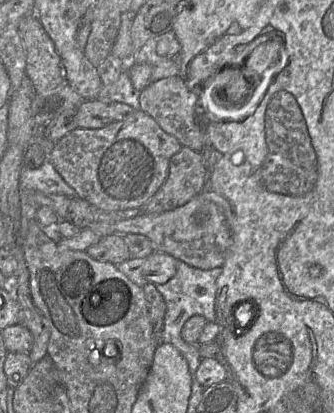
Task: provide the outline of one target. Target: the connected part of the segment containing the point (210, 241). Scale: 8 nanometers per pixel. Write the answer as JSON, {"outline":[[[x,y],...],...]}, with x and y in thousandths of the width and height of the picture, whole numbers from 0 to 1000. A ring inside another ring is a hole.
{"outline":[[[599,470],[518,508],[473,518],[416,516],[398,528],[350,533],[341,564],[431,569],[452,584],[464,610],[500,613],[605,654],[665,646],[695,593],[692,559],[668,513]]]}

